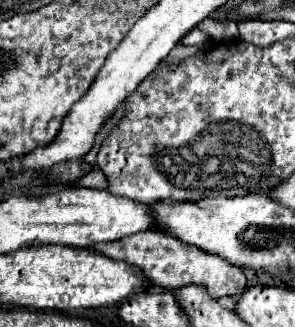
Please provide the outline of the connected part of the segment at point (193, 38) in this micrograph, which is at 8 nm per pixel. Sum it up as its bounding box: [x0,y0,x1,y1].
[180,27,210,46]

